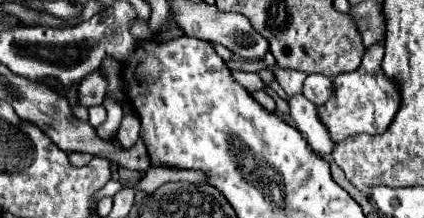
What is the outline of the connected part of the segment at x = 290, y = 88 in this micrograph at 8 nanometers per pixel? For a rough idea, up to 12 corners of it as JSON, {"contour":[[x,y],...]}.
{"contour":[[273,70],[279,86],[289,96],[303,94],[307,74],[297,70]]}

